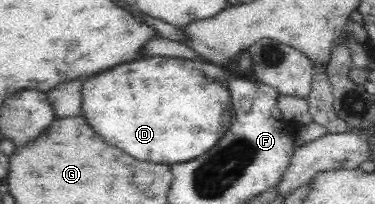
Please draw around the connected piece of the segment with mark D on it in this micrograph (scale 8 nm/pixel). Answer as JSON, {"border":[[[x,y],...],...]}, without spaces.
{"border":[[[142,57],[86,79],[82,116],[110,145],[145,161],[171,167],[218,145],[232,124],[228,68],[198,59]]]}

